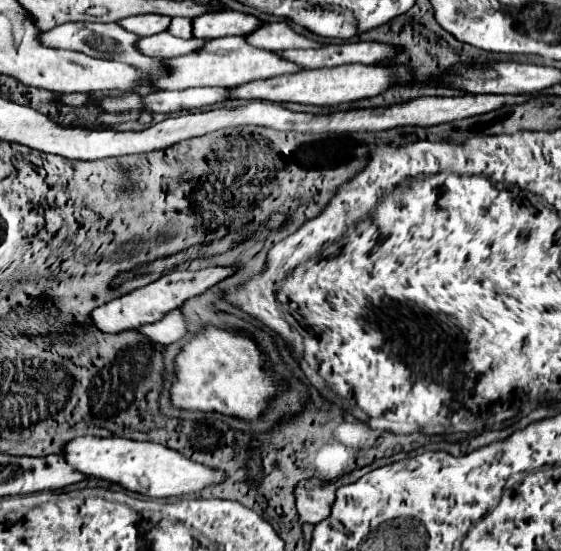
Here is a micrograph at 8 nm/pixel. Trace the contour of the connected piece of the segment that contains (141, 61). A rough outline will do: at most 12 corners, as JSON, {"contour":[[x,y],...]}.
{"contour":[[63,23],[39,39],[51,49],[117,59],[157,71],[117,23]]}

